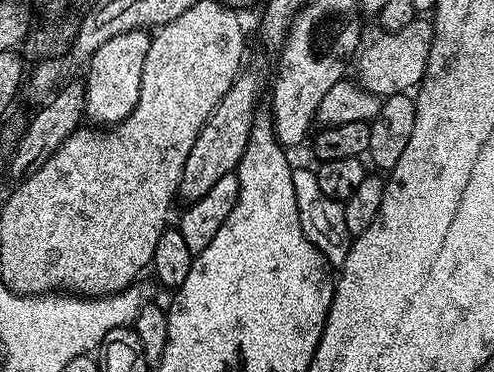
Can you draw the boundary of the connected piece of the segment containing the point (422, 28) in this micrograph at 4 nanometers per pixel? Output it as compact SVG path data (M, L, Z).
M416 19L413 23L409 23L409 27L401 27L401 31L379 35L379 38L367 50L364 48L358 54L359 84L373 91L380 99L392 97L398 93L410 94L425 75L434 30L434 24L430 20Z

